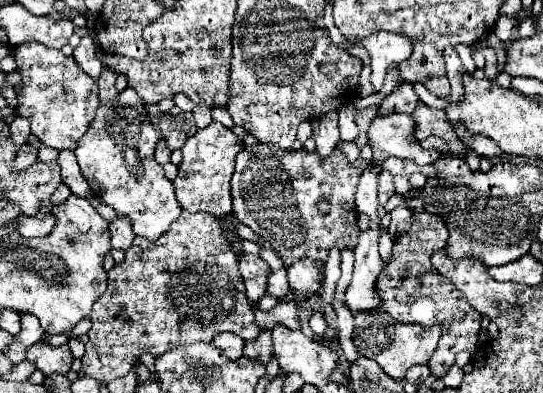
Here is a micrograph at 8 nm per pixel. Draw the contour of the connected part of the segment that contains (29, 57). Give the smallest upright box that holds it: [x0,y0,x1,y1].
[16,43,100,151]

